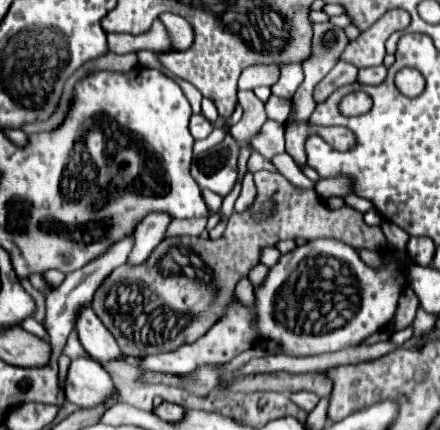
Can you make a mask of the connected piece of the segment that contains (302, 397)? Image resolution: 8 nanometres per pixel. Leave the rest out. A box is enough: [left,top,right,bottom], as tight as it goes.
[291,392,319,412]

